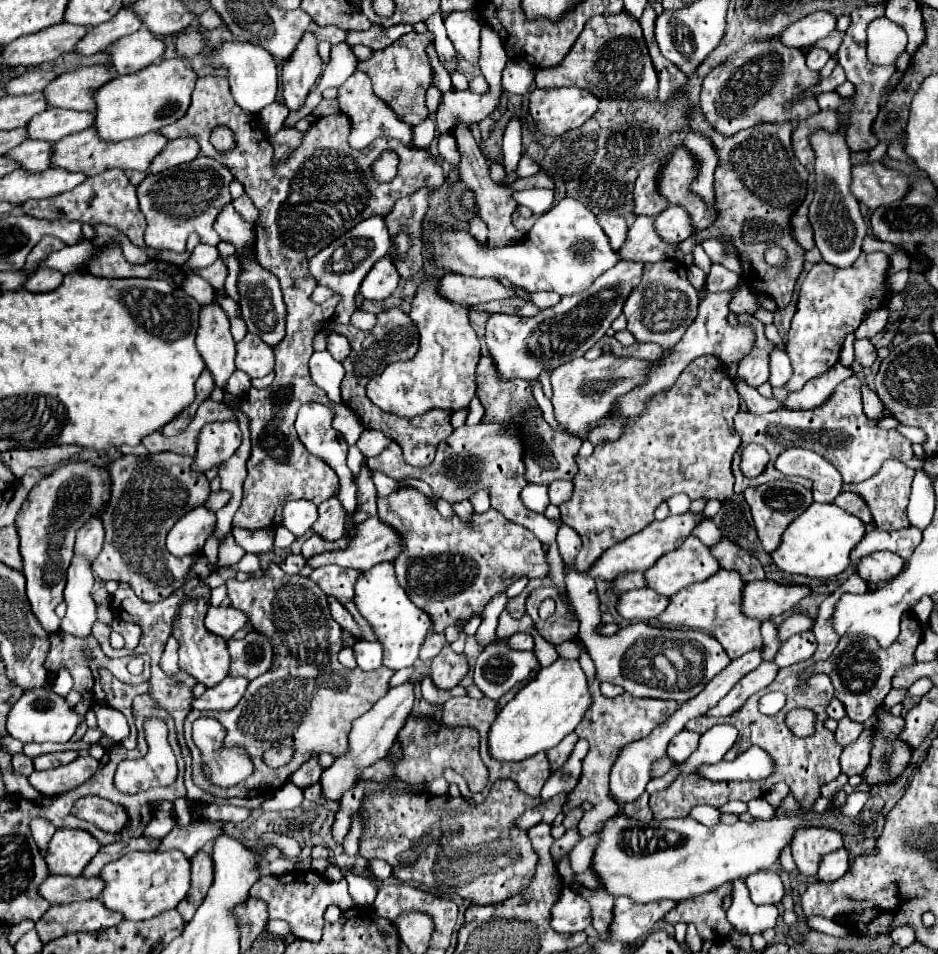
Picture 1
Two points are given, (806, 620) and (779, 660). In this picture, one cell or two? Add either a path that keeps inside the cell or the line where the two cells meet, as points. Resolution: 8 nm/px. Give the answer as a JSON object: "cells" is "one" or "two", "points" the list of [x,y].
{"cells":"two","points":[[781,643],[787,642],[791,637],[794,637],[796,634],[801,634],[807,631],[813,631]]}

